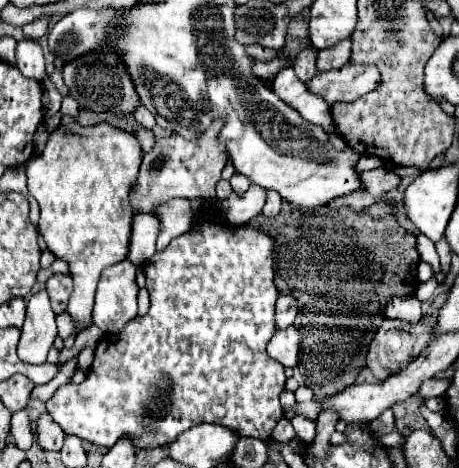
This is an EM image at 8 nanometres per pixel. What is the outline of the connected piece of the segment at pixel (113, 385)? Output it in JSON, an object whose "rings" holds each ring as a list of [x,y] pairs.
{"rings":[[[218,217],[220,225],[202,225],[198,229],[192,229],[176,239],[170,241],[170,245],[164,251],[156,251],[144,265],[142,271],[146,275],[146,289],[150,291],[150,311],[144,317],[136,317],[130,321],[122,333],[116,335],[104,335],[96,345],[96,357],[90,367],[90,373],[84,383],[76,385],[72,381],[58,387],[58,391],[46,401],[46,409],[52,415],[52,419],[66,431],[66,435],[76,435],[82,441],[90,441],[98,447],[112,447],[118,439],[130,437],[134,447],[140,449],[156,449],[172,443],[180,433],[188,431],[194,425],[200,423],[214,423],[232,429],[238,437],[254,437],[254,439],[268,439],[276,427],[276,423],[284,417],[284,411],[280,407],[280,393],[284,391],[284,367],[268,357],[266,343],[276,331],[274,321],[274,305],[278,299],[278,289],[274,283],[274,239],[268,233],[250,229],[250,227],[228,227]]]}

